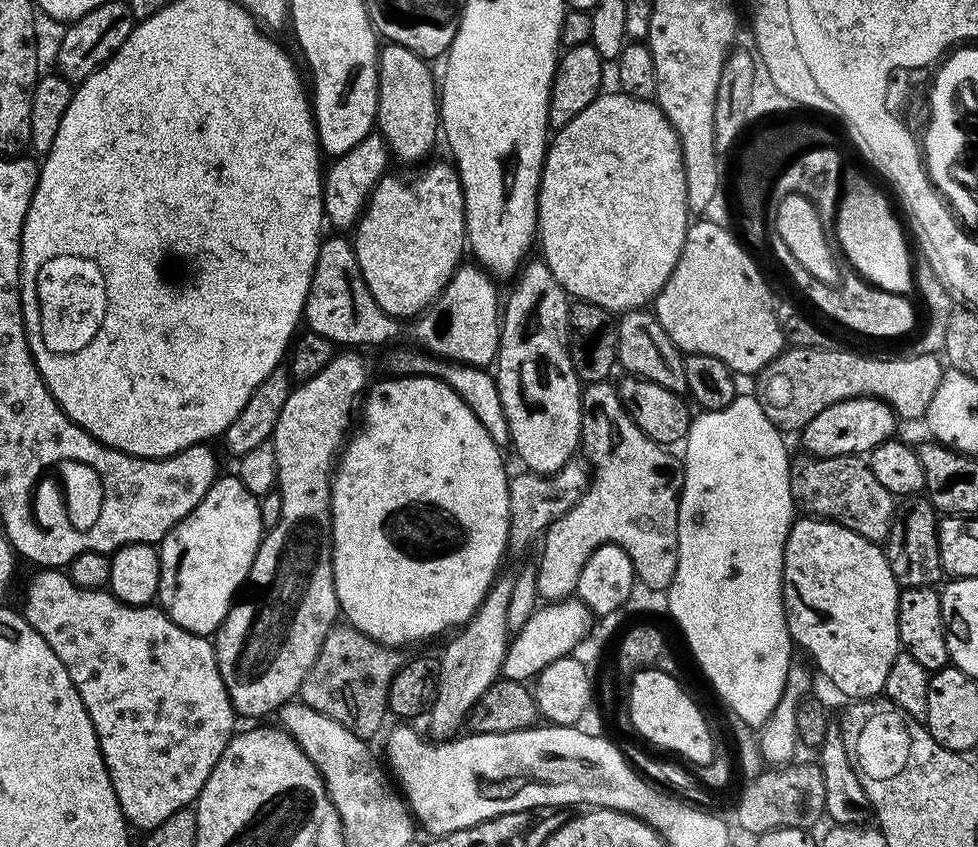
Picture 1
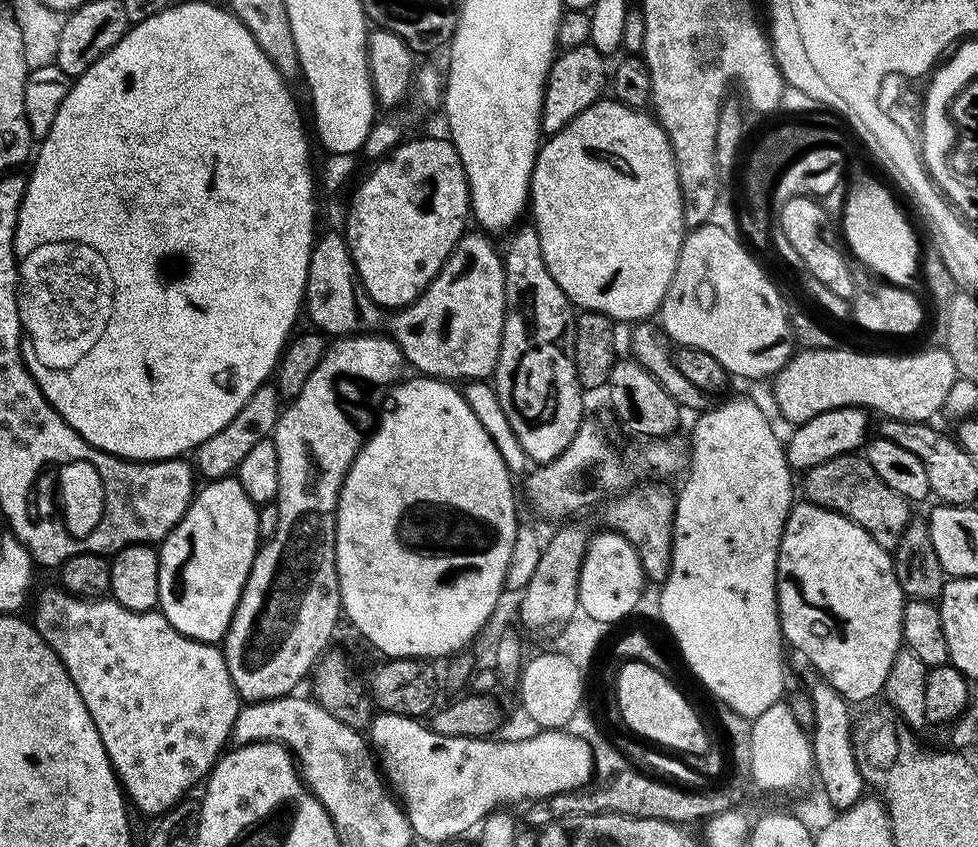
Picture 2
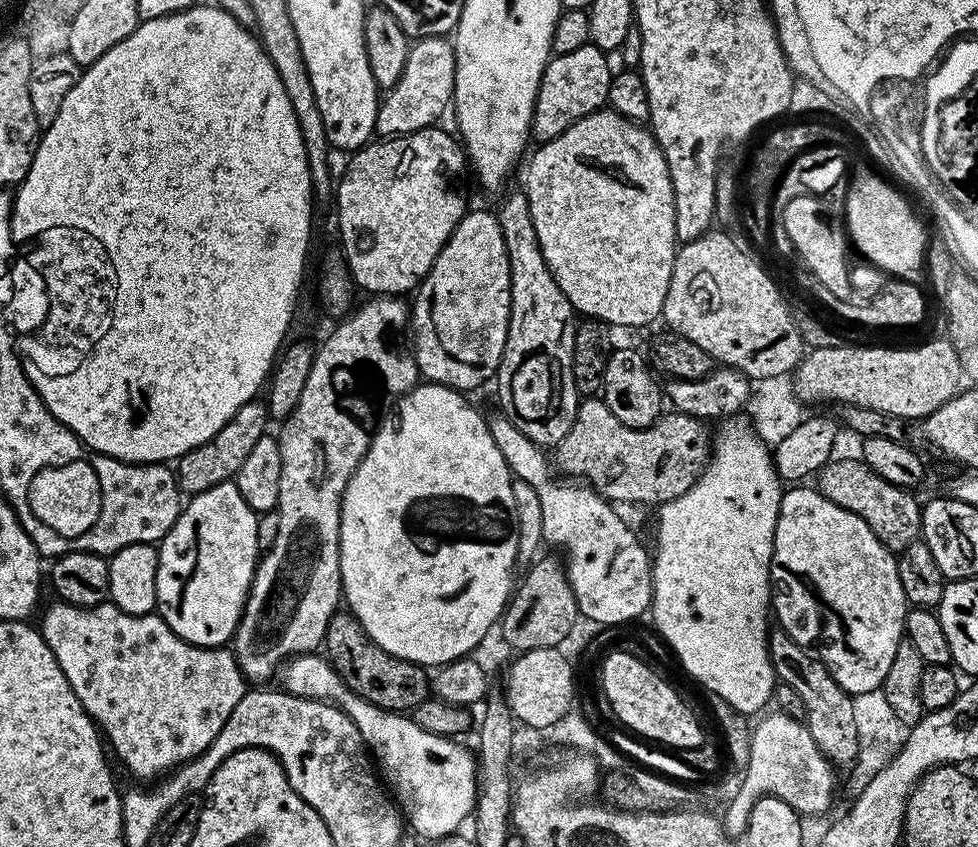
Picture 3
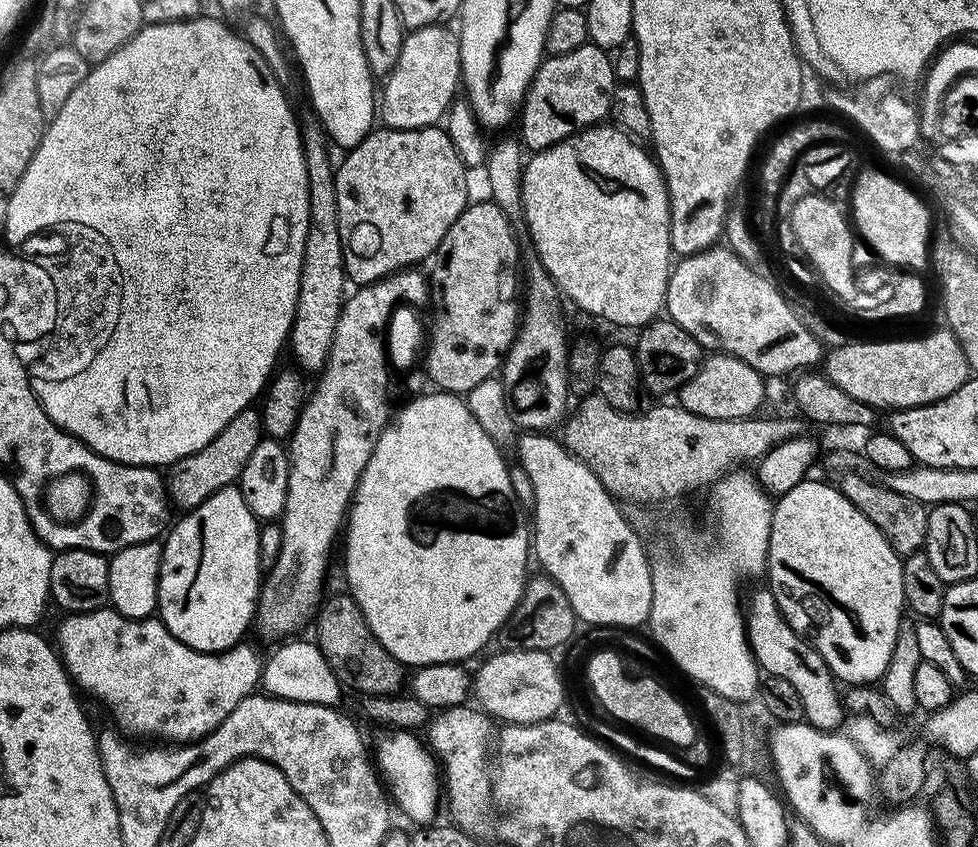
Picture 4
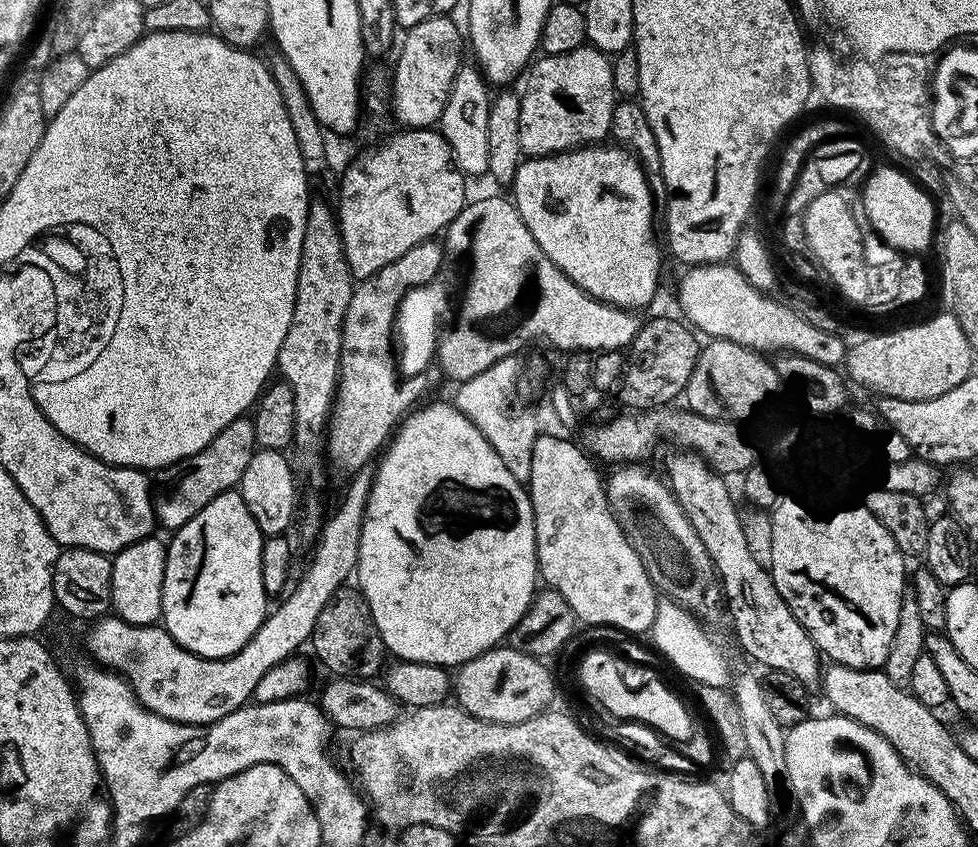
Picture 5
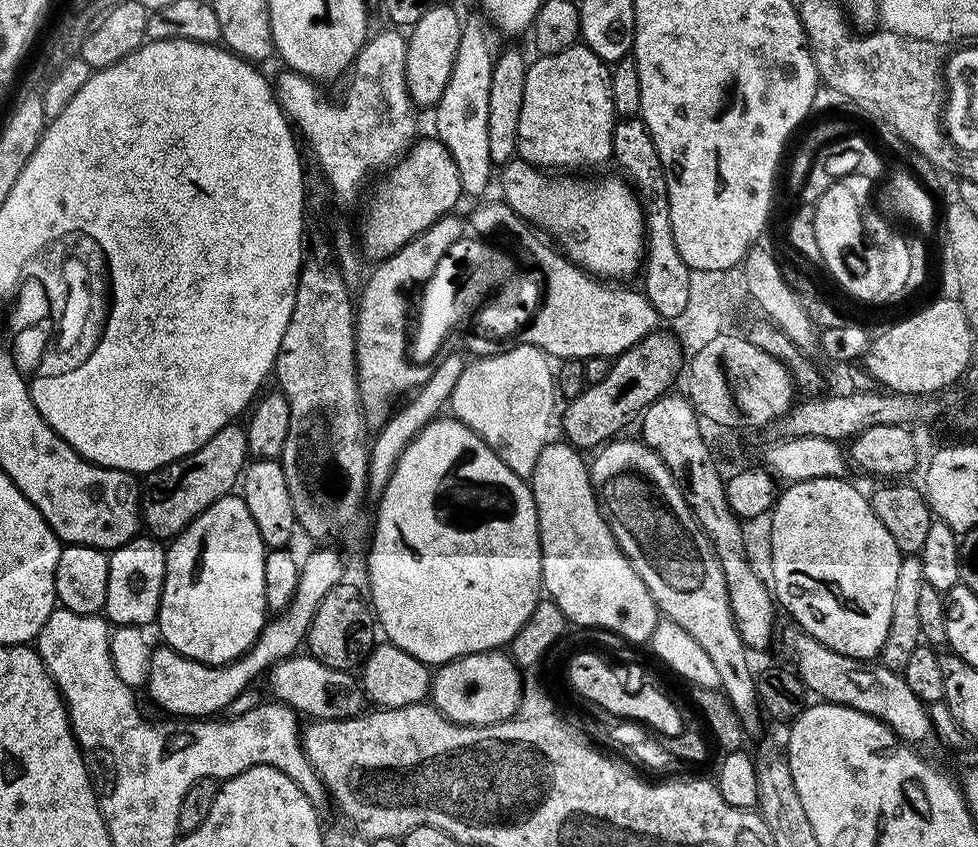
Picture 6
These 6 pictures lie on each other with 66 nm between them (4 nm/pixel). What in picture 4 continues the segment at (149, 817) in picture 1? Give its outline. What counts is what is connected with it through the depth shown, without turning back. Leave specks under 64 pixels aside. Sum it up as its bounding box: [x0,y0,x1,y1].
[55,606,262,744]

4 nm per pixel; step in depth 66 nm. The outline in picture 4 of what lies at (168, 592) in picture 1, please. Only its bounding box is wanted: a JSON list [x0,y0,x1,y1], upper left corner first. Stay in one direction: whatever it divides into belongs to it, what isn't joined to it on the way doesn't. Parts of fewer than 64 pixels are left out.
[158,486,262,652]

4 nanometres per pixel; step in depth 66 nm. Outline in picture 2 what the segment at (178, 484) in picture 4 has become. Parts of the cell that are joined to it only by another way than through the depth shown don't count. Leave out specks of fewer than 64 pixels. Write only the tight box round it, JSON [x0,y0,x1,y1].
[194,383,282,481]

